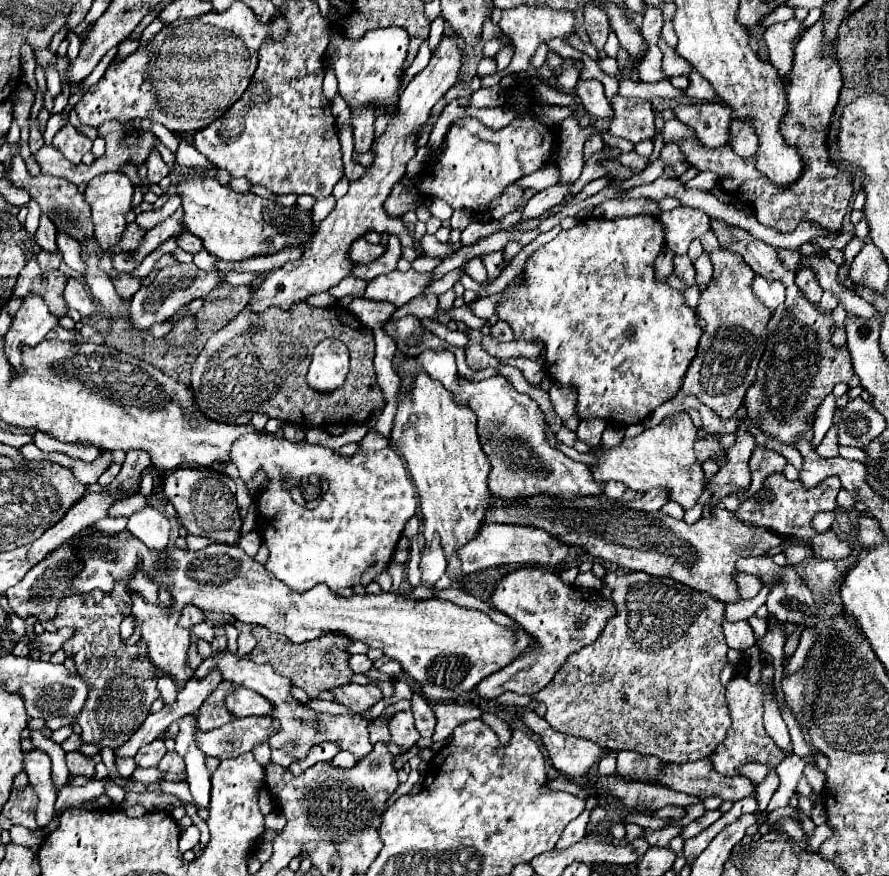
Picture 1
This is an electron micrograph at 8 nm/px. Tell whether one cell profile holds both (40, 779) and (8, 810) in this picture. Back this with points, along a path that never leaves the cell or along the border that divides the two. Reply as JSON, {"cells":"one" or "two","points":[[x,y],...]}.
{"cells":"two","points":[[29,784],[32,785],[32,790],[36,792],[36,796],[39,798],[39,802],[38,804],[36,804],[36,822],[38,827]]}

